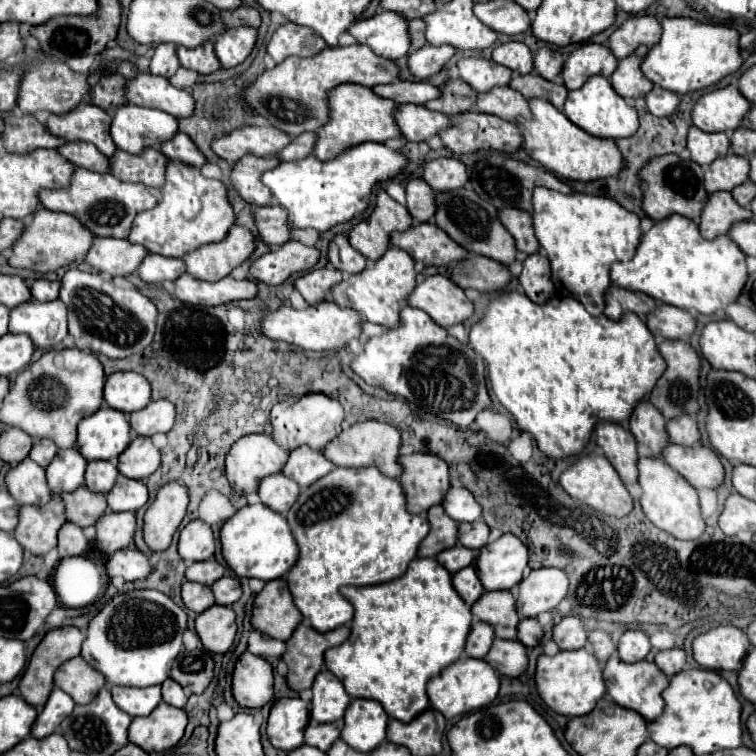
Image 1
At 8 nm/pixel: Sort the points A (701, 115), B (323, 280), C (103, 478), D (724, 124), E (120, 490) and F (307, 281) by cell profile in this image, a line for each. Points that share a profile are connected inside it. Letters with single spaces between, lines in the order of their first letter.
A D
B F
C
E

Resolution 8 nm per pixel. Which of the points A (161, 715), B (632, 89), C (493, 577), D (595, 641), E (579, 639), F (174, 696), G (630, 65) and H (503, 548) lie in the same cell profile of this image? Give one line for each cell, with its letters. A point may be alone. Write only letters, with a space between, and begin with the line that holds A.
A
B G
C H
D
E
F

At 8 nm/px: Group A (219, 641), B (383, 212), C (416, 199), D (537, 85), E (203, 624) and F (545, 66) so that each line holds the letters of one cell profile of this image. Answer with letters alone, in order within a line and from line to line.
A E
B
C
D
F

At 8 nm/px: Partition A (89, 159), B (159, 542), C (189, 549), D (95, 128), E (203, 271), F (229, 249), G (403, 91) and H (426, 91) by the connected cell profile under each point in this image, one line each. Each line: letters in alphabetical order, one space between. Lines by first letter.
A
B
C
D
E F
G H

